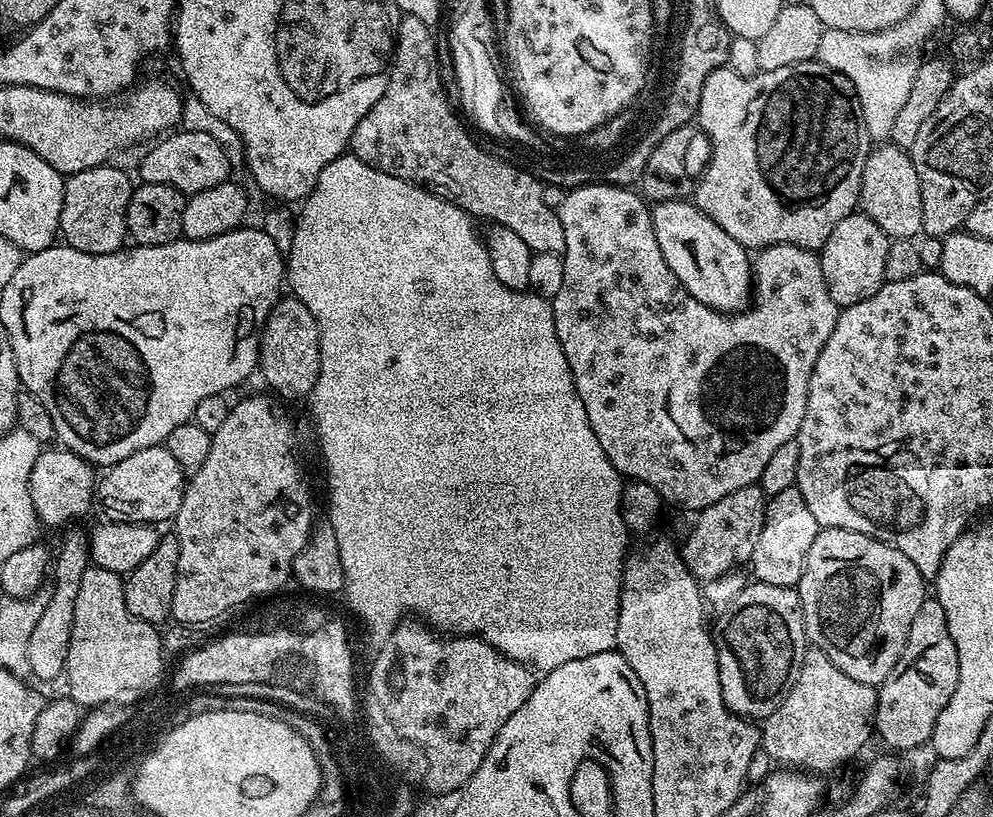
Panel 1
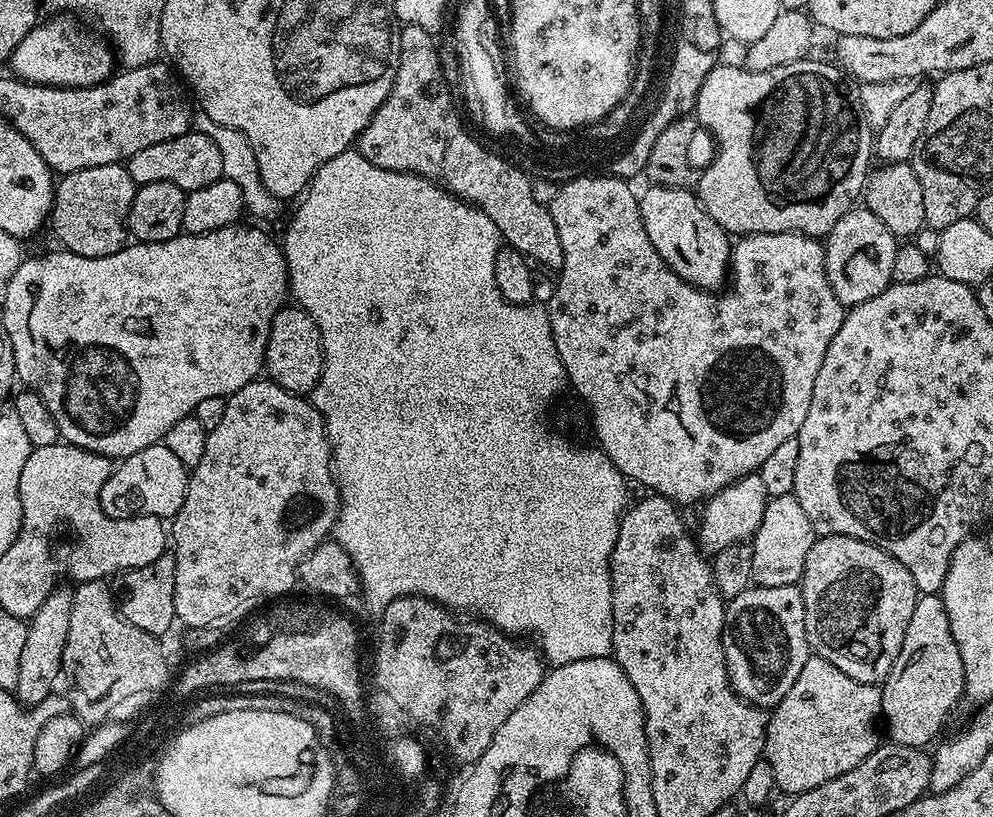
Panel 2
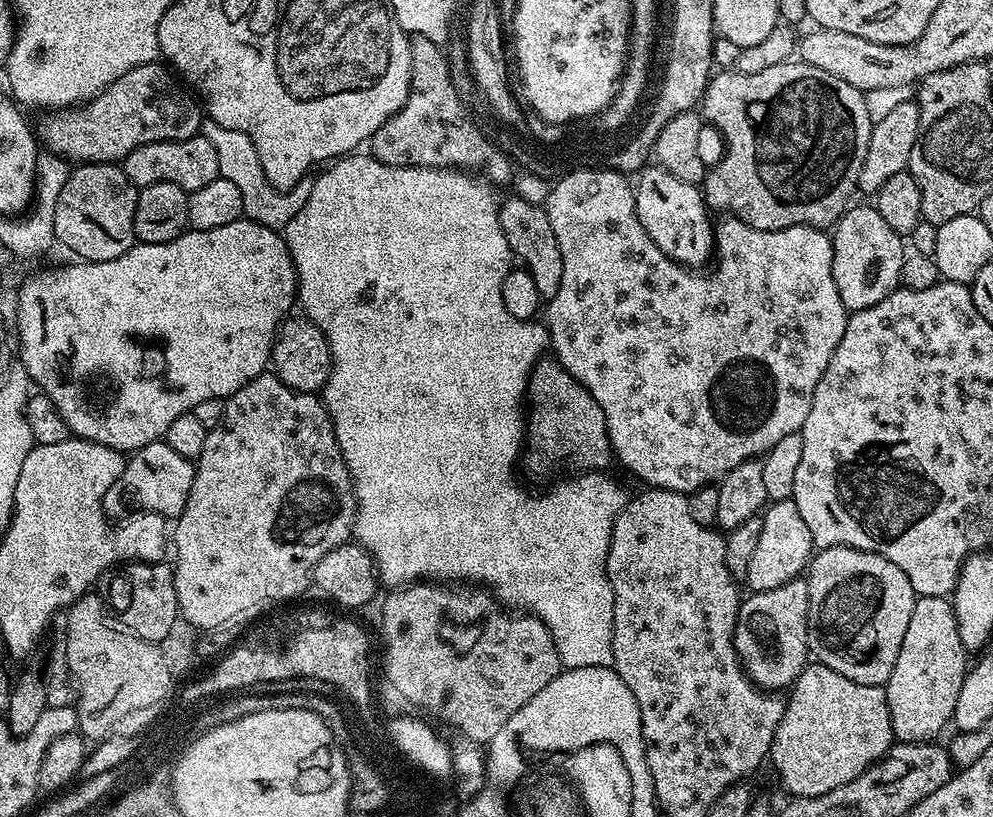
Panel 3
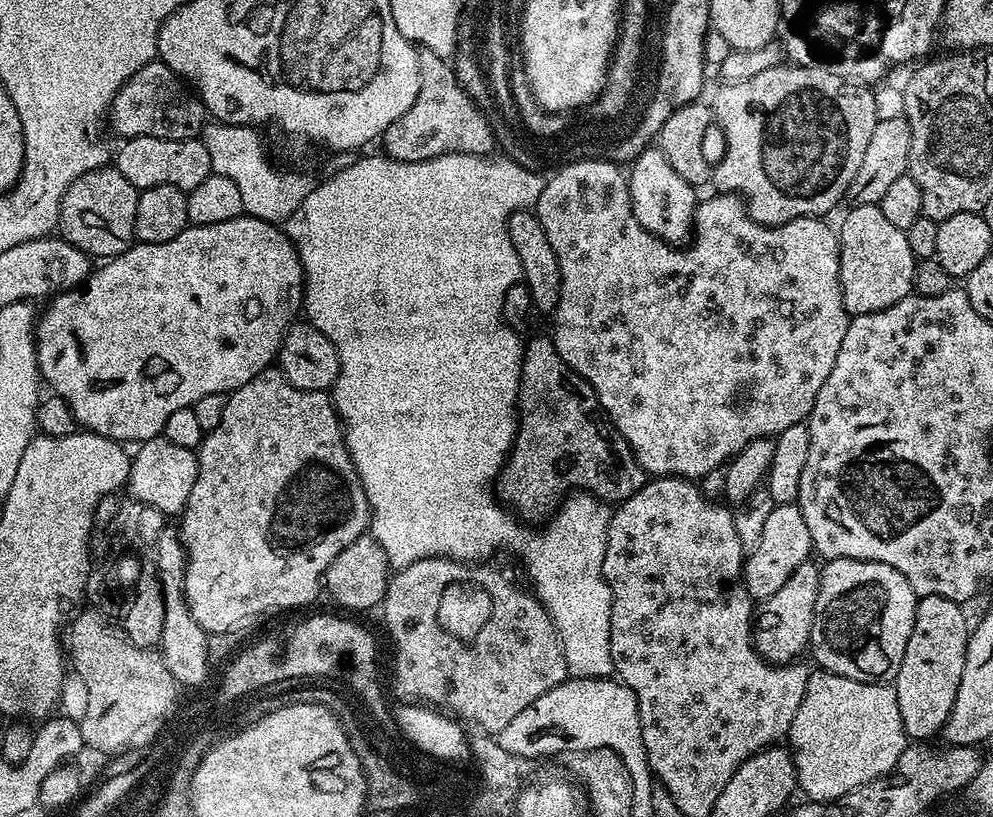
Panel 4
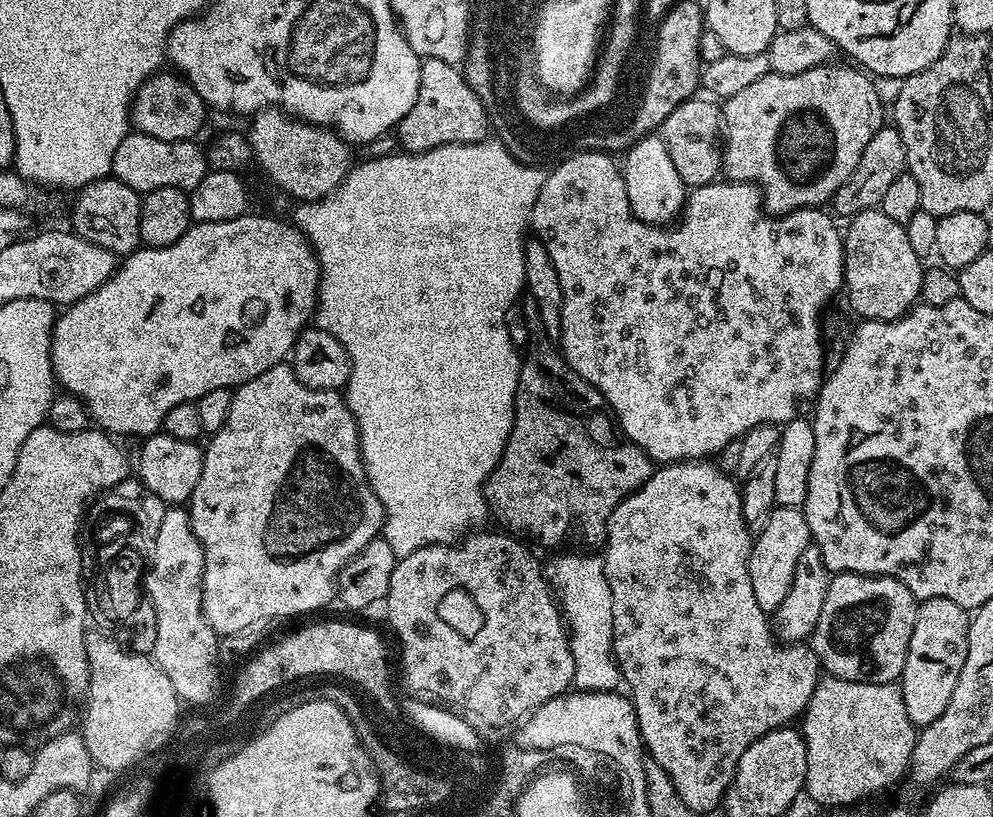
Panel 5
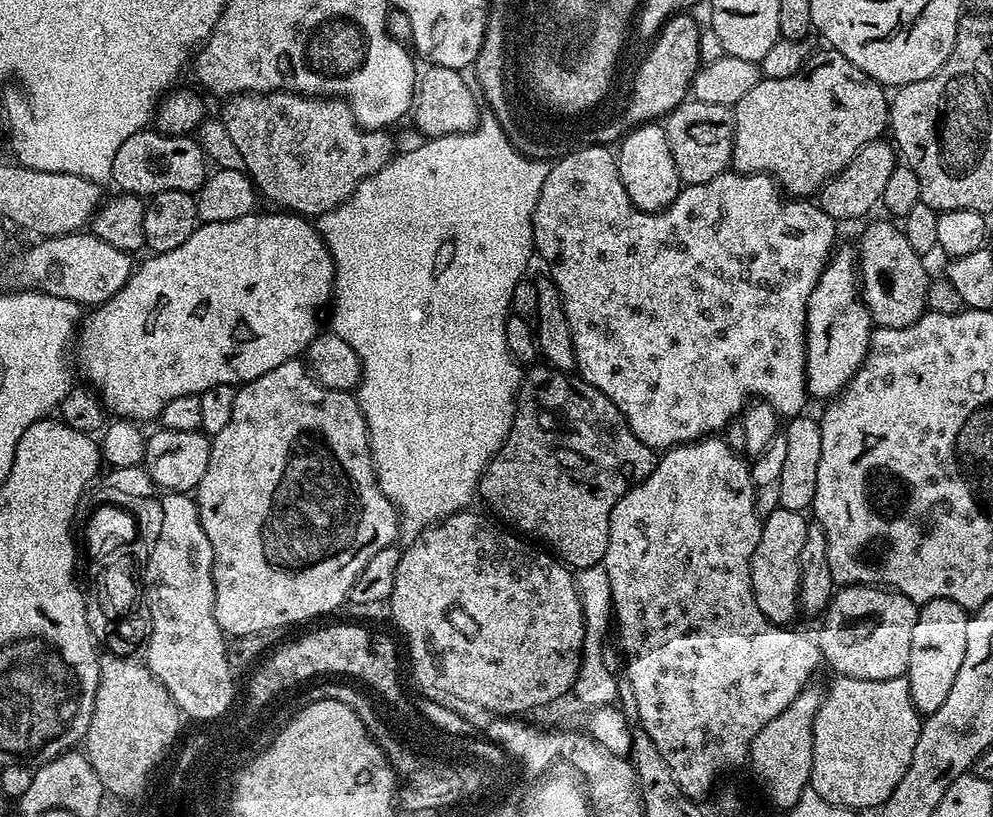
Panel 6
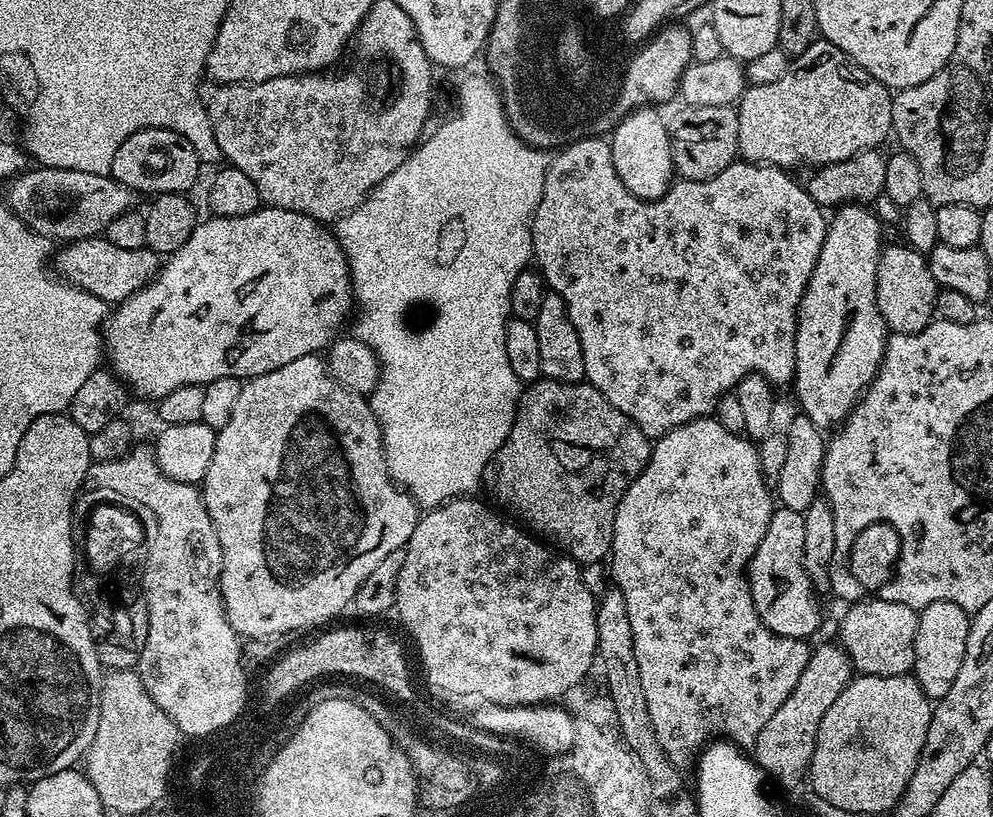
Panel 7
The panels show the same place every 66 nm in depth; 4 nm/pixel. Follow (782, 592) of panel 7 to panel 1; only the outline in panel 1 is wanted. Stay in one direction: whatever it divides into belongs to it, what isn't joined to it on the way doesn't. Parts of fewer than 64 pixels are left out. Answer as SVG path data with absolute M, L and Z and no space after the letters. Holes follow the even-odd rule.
M796 487L774 494L764 505L762 534L758 534L750 561L751 575L762 584L796 588L806 566L806 554L810 554L810 545L820 530L820 524L814 522L814 514L810 514L810 509L806 507L806 498L802 498Z

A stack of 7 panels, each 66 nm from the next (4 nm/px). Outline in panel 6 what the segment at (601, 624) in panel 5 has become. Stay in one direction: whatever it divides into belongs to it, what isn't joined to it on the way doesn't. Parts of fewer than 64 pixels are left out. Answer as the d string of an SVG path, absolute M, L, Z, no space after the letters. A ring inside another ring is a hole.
M600 564L581 568L578 572L578 587L584 611L584 654L576 681L572 684L571 695L577 696L585 704L585 709L607 708L617 703L619 695L618 676L612 673L604 657L604 639L608 636L608 626L610 630L614 618L610 578L606 578L606 570Z

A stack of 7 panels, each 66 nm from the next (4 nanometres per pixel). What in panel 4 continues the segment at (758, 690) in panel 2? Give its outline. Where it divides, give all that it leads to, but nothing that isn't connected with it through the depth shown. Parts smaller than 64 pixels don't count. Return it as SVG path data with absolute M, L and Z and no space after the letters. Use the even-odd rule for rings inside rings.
M809 562L798 566L790 578L770 598L759 601L752 622L752 645L768 663L790 664L805 655L810 644L810 630L814 622L814 602L818 602L820 568Z

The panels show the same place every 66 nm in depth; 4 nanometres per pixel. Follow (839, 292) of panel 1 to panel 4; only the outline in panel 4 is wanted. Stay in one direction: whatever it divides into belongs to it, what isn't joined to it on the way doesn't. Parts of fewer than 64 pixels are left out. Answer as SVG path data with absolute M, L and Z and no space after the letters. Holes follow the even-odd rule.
M879 204L852 206L847 210L849 212L845 214L844 221L838 224L842 302L846 306L849 317L886 310L890 306L894 306L894 302L906 298L913 291L912 283L918 261L916 255L910 250L907 231L893 226L887 220L886 214L882 214Z

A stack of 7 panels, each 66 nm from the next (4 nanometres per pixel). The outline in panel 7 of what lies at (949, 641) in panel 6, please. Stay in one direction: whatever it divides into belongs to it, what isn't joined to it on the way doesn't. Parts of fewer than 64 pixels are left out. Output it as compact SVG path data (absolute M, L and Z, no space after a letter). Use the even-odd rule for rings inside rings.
M934 602L930 606L919 609L918 615L920 621L916 631L912 672L924 693L928 695L928 699L939 702L946 694L950 694L950 686L954 686L954 678L958 678L958 670L962 670L962 658L966 654L970 616L969 613L962 610L962 606L954 606L954 602Z

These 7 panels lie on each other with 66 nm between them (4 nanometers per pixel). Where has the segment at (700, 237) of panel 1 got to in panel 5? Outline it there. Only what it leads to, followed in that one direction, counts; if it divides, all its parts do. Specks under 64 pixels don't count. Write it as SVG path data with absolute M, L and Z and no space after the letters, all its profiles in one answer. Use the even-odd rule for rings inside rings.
M659 134L643 136L623 156L622 171L626 182L626 198L630 198L630 210L647 224L671 225L684 211L686 186L682 178L678 178L678 170L670 158L670 150L666 150L664 139Z

